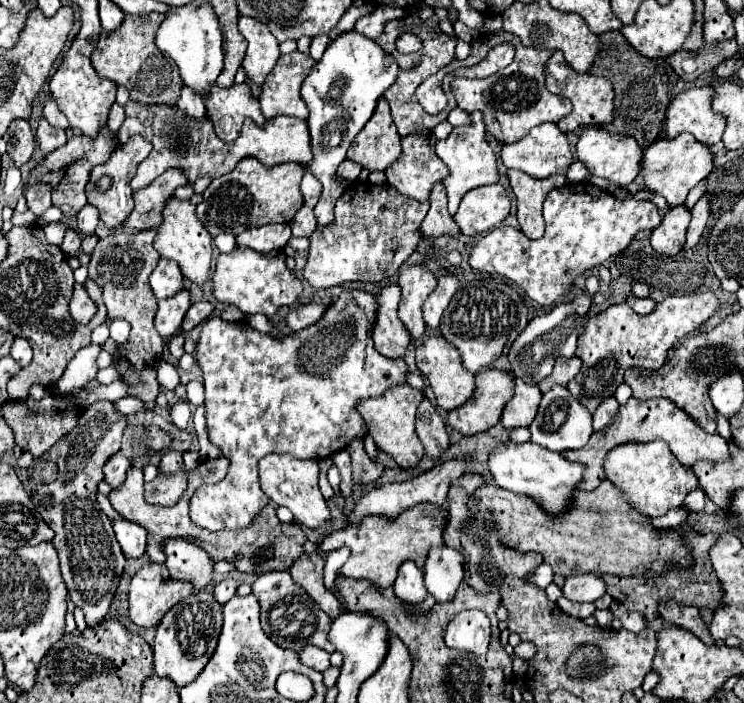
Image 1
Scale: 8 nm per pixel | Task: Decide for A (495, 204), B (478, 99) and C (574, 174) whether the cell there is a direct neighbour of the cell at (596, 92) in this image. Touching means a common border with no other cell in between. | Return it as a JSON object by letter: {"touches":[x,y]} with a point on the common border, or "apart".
{"A":"apart","B":{"touches":[556,93]},"C":"apart"}

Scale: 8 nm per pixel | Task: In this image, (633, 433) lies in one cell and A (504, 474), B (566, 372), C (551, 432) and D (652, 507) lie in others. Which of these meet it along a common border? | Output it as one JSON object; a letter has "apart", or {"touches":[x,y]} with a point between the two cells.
{"A":{"touches":[579,463]},"B":"apart","C":{"touches":[579,448]},"D":{"touches":[645,442]}}

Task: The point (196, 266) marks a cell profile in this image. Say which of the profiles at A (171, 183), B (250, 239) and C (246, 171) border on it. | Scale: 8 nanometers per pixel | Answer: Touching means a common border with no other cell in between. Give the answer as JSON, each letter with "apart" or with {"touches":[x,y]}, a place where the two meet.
{"A":{"touches":[162,211]},"B":"apart","C":{"touches":[202,223]}}

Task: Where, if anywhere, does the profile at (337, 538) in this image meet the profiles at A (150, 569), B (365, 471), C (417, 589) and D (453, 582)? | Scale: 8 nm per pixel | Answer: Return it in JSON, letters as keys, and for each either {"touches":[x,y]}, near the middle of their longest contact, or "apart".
{"A":"apart","B":"apart","C":{"touches":[402,564]},"D":{"touches":[427,554]}}

